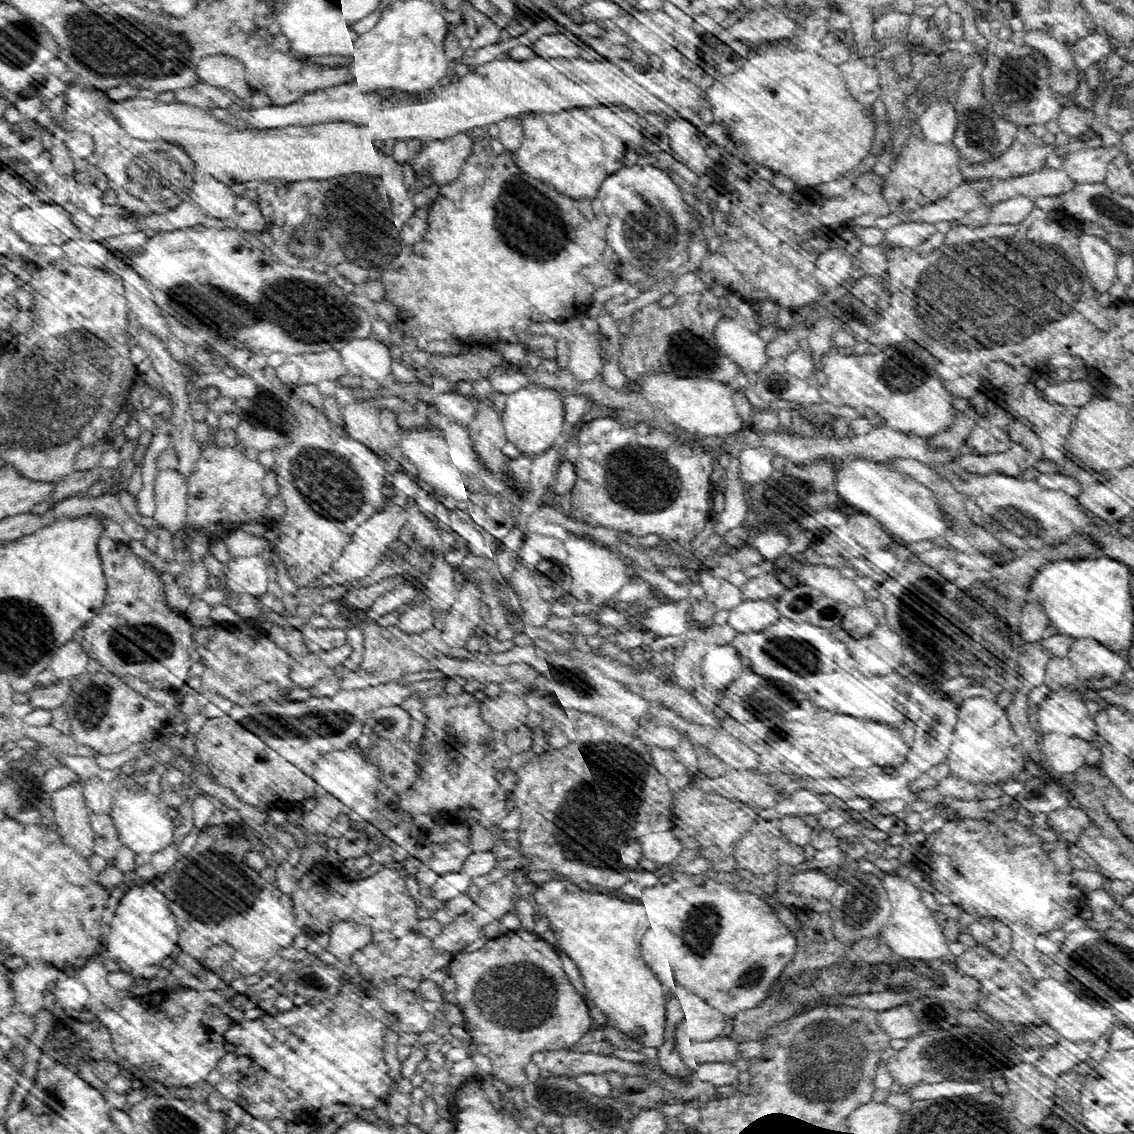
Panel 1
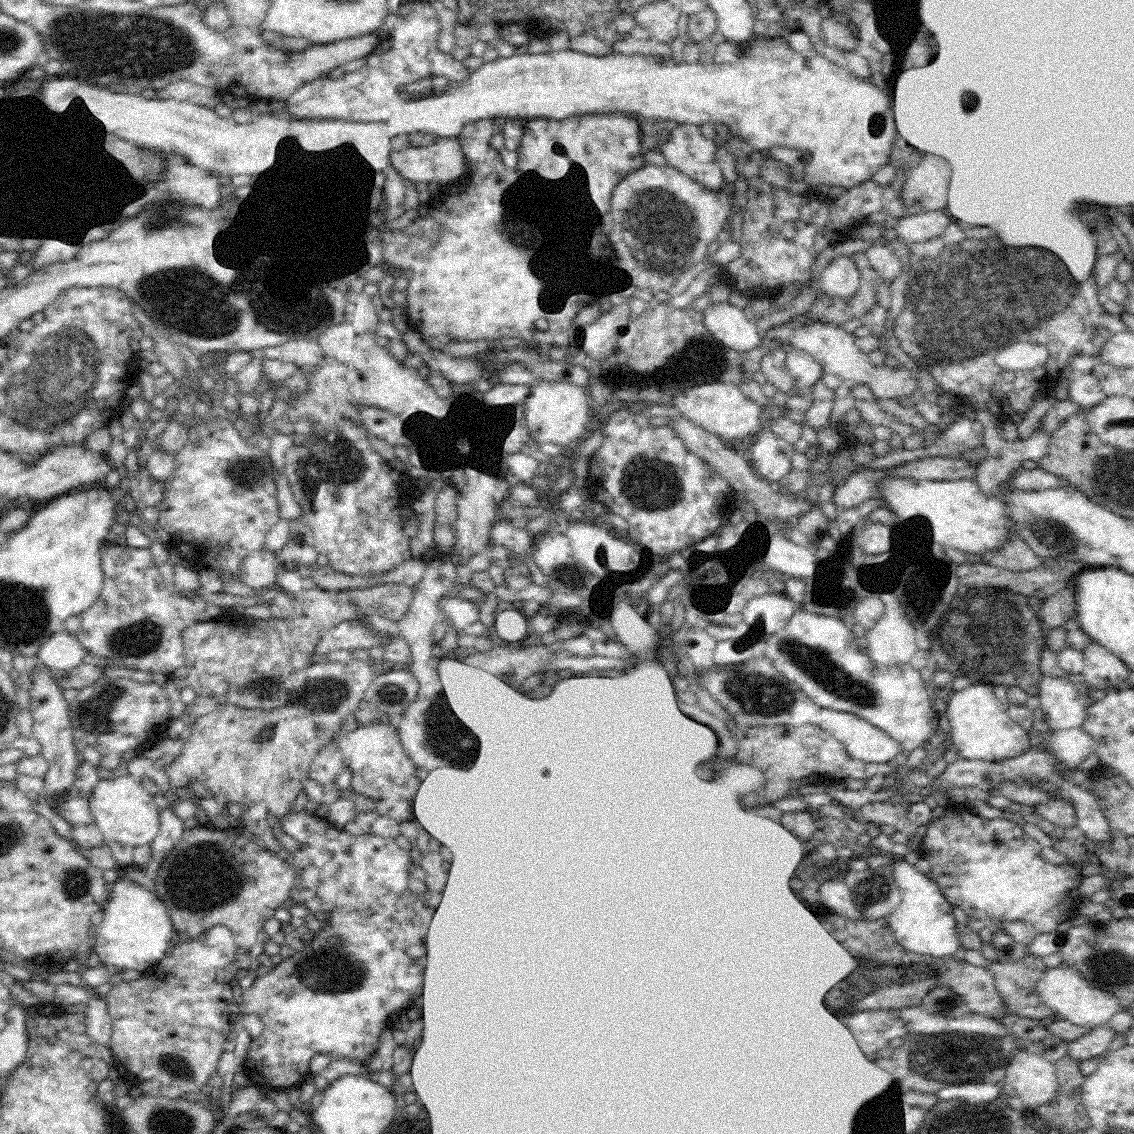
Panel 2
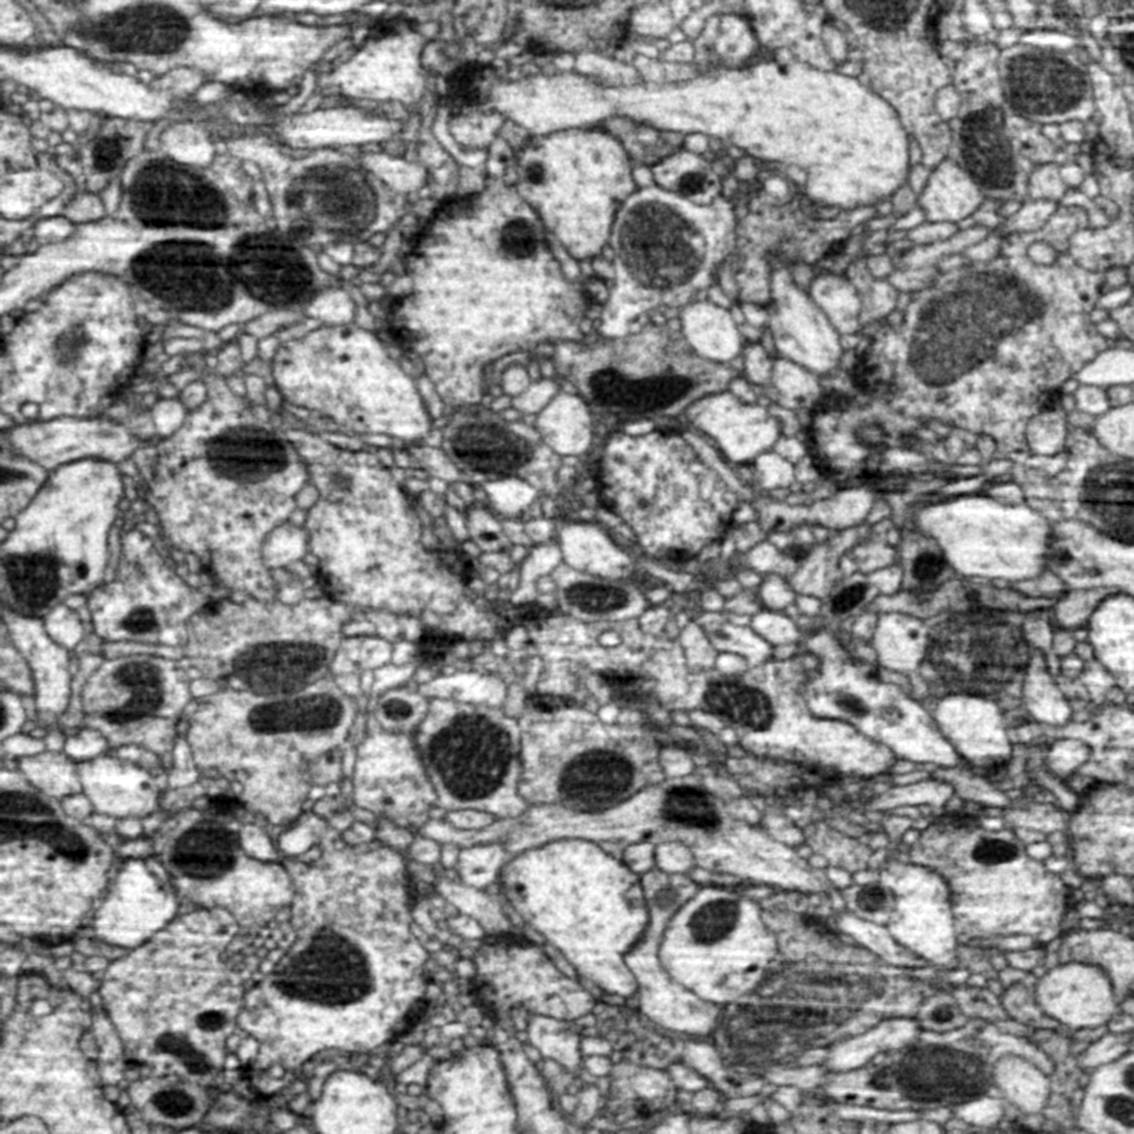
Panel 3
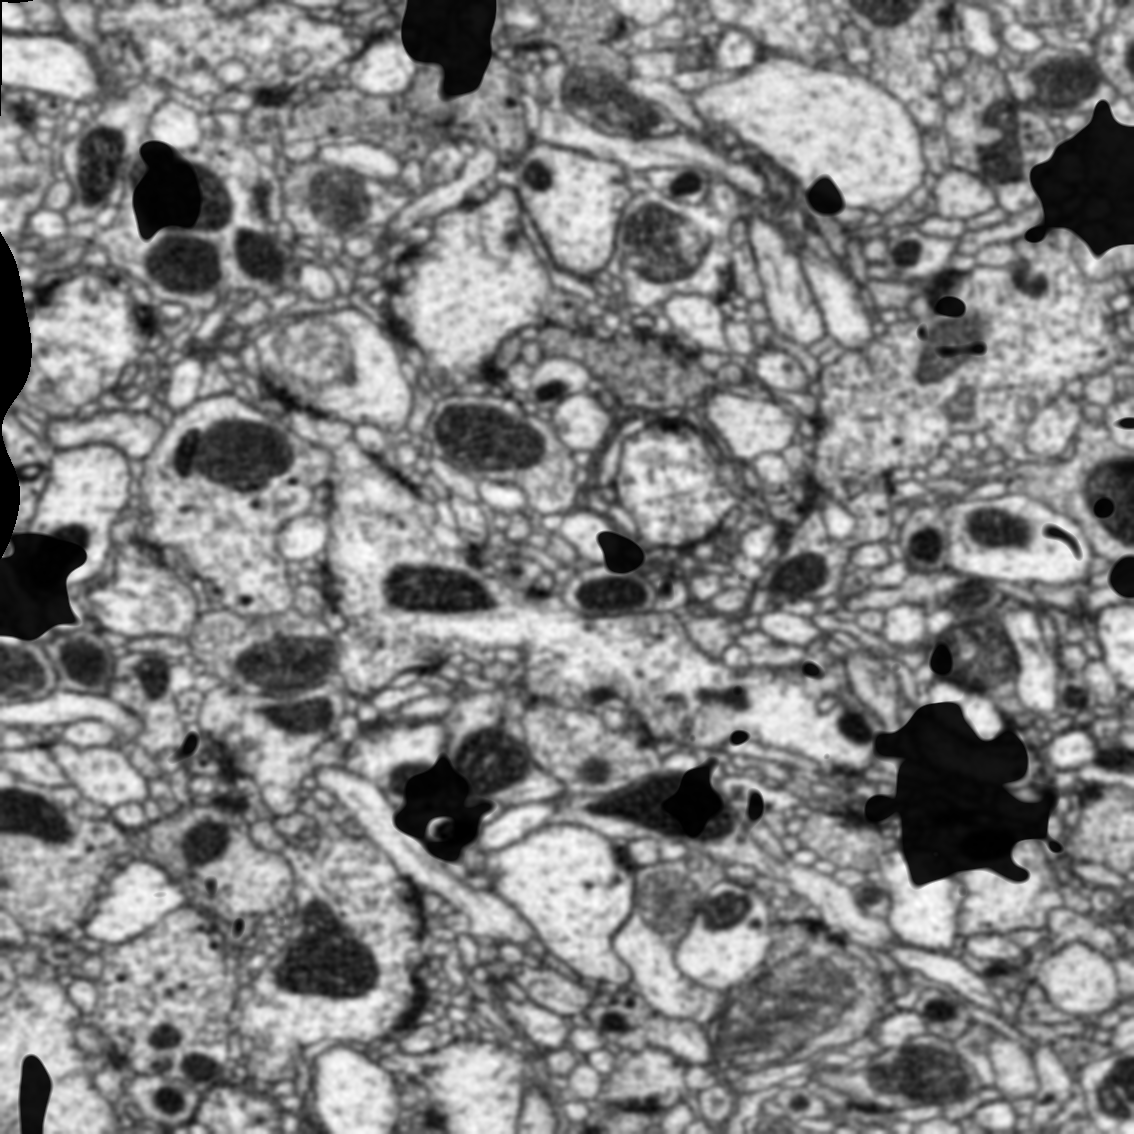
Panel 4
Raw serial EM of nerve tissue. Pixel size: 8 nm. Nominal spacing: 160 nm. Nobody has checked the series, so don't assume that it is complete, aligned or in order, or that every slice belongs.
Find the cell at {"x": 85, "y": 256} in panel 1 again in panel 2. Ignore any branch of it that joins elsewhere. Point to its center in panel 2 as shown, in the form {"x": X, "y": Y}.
{"x": 56, "y": 249}

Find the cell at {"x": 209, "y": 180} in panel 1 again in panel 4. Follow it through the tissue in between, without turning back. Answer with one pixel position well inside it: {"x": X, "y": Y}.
{"x": 177, "y": 129}

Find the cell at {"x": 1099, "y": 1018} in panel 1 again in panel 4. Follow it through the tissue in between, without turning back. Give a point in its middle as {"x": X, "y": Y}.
{"x": 1077, "y": 981}

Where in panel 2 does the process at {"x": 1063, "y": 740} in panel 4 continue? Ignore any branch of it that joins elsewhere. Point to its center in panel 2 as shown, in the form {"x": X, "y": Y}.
{"x": 1072, "y": 748}

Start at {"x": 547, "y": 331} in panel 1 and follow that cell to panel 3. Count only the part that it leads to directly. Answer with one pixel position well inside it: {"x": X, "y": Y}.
{"x": 665, "y": 248}

